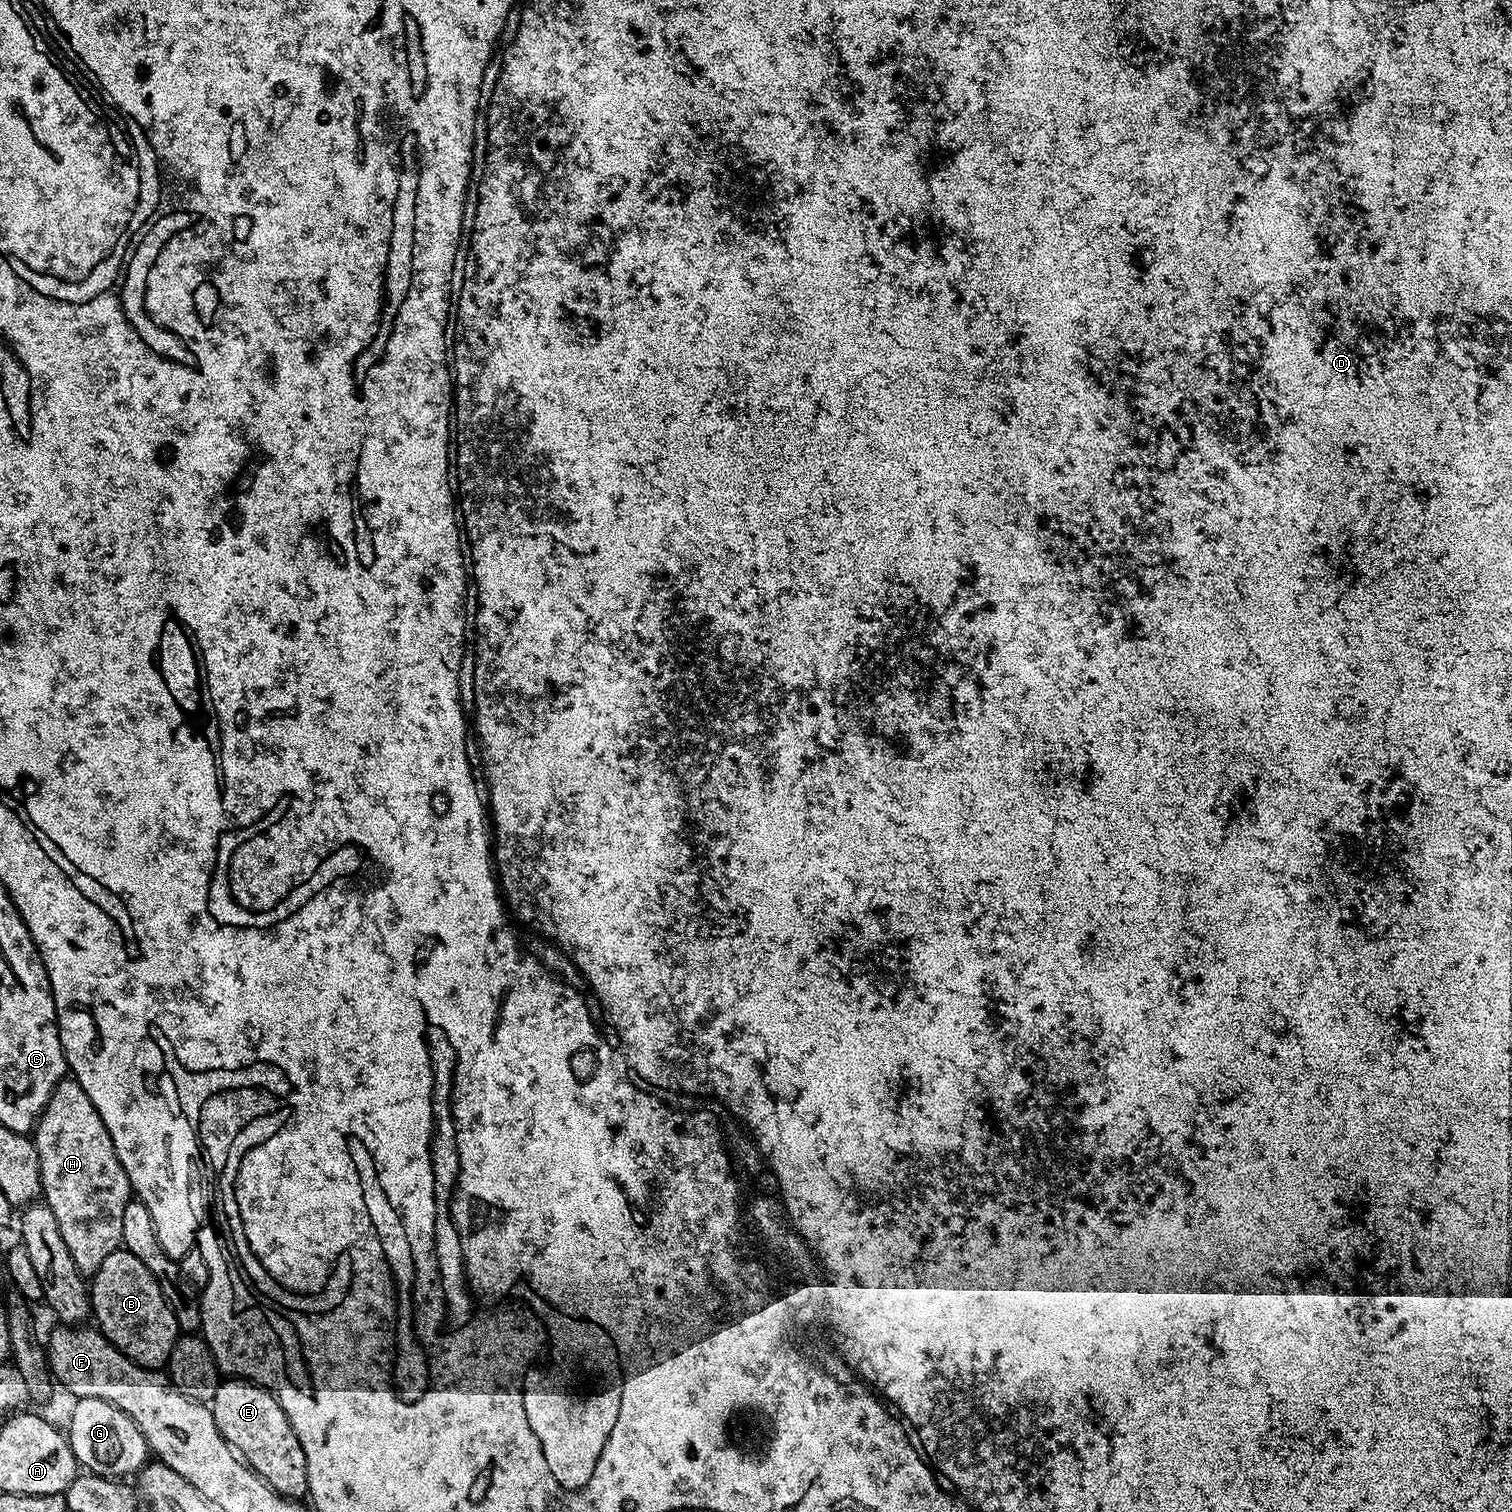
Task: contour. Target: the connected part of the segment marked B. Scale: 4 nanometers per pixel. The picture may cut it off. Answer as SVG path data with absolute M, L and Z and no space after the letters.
M123 1250L110 1253L91 1277L90 1312L94 1320L96 1316L94 1324L100 1333L122 1355L143 1368L163 1369L170 1358L170 1350L174 1350L181 1335L154 1274L150 1274L134 1254Z

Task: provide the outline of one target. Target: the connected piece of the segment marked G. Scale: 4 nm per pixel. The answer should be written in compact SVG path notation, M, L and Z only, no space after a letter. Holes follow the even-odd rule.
M79 1398L72 1408L66 1435L81 1469L109 1478L132 1478L149 1463L150 1453L142 1430L130 1418L122 1414L118 1406L102 1402L102 1398ZM129 1476L129 1477L128 1477Z

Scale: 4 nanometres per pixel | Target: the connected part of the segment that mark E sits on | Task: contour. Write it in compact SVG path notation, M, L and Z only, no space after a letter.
M224 1378L210 1405L214 1426L224 1441L235 1448L240 1459L255 1470L278 1494L303 1501L308 1496L306 1454L288 1416L272 1393L243 1378Z

